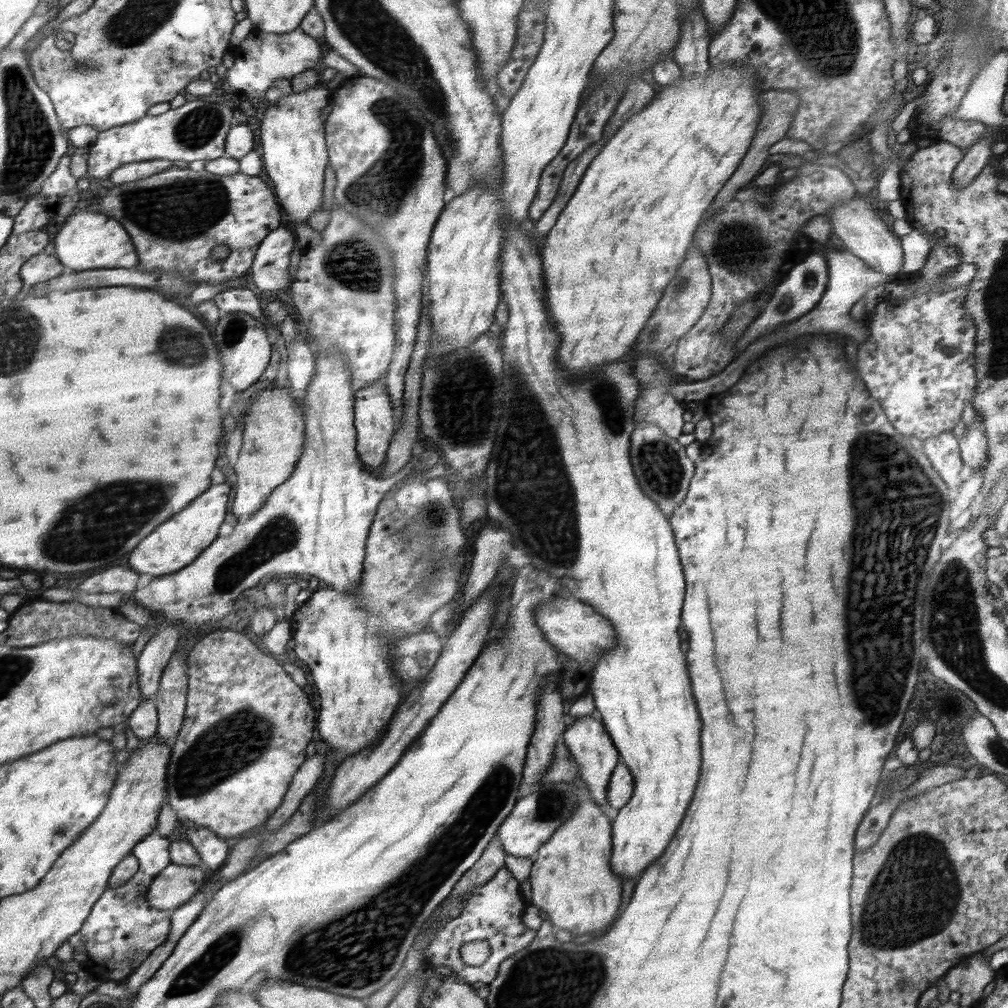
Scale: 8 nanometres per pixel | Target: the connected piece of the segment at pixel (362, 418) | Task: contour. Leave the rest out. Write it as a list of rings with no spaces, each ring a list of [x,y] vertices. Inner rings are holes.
[[[385,377],[379,378],[367,388],[356,391],[356,430],[358,431],[359,458],[369,468],[376,468],[384,462],[386,450],[389,450],[390,438],[395,429],[394,404],[390,404],[390,392],[387,390]]]

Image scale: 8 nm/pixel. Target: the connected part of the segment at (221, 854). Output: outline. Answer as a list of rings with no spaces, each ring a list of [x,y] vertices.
[[[194,826],[187,829],[186,834],[188,836],[186,838],[188,839],[187,842],[190,842],[199,851],[205,868],[216,870],[226,861],[228,846],[222,837],[212,834],[212,832],[213,830],[209,828]]]

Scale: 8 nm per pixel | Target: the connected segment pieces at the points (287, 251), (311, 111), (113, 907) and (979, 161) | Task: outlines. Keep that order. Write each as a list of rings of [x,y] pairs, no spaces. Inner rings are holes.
[[[281,227],[267,234],[259,250],[255,250],[250,280],[255,284],[255,289],[269,298],[276,297],[278,292],[284,291],[290,280],[288,268],[294,242],[294,234]]]
[[[319,83],[305,91],[292,91],[277,103],[270,103],[262,120],[260,142],[262,142],[264,170],[274,182],[277,198],[283,204],[287,223],[294,227],[296,223],[308,224],[308,217],[322,206],[324,170],[328,164],[328,154],[326,154],[327,142],[324,142],[324,120],[320,112],[328,106],[328,102],[330,102],[330,88],[322,88],[322,83]]]
[[[158,831],[146,837],[134,849],[134,855],[139,858],[139,870],[130,881],[116,888],[107,887],[103,896],[95,902],[91,914],[81,926],[78,933],[73,934],[68,940],[74,948],[73,960],[80,962],[81,966],[94,980],[100,984],[108,982],[124,983],[136,968],[143,964],[149,954],[161,944],[164,944],[166,936],[170,936],[170,912],[160,912],[157,908],[148,906],[147,893],[150,892],[151,882],[159,876],[159,873],[171,864],[171,843],[166,837],[162,838]]]
[[[987,135],[985,138],[980,137],[964,154],[953,172],[953,186],[955,188],[959,188],[959,190],[966,188],[980,174],[993,154],[992,143],[994,143],[992,135]]]

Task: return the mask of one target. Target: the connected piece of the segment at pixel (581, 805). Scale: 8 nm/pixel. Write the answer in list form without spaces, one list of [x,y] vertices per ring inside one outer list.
[[[592,798],[580,799],[571,817],[538,851],[538,858],[532,863],[528,878],[532,884],[532,904],[549,914],[548,920],[555,930],[563,928],[572,932],[574,936],[583,934],[598,934],[596,938],[602,936],[608,924],[616,920],[616,914],[620,910],[622,879],[614,878],[614,873],[610,872],[610,854],[613,853],[612,842],[610,842],[610,822],[600,810],[600,805]]]

